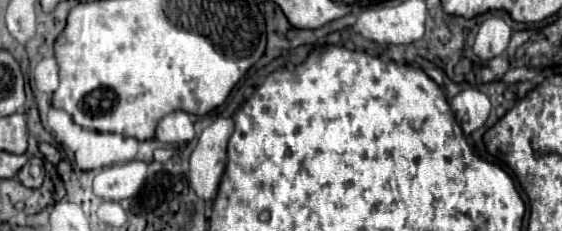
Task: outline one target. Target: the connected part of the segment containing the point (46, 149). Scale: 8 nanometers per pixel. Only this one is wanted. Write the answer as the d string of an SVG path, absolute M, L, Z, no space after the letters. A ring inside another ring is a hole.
M41 142L41 144L39 144L39 150L41 150L41 154L45 156L45 160L49 160L51 164L59 164L59 160L61 160L61 154L59 154L59 150L57 150L55 146Z

